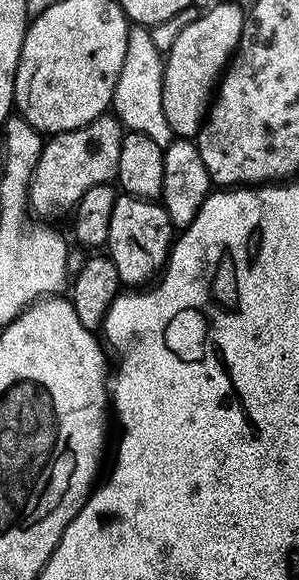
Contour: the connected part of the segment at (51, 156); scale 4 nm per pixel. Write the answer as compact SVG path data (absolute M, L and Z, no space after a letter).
M109 114L82 128L50 135L30 178L28 207L32 215L53 216L64 208L76 209L85 191L110 183L117 175L122 137L122 125Z

